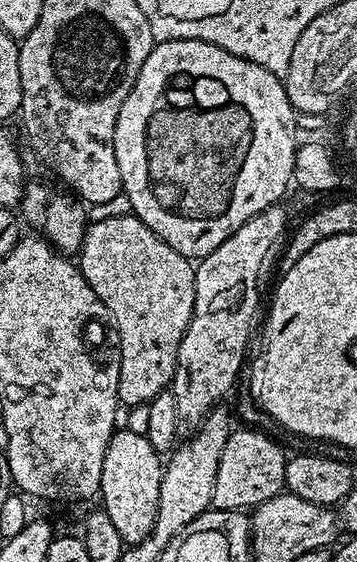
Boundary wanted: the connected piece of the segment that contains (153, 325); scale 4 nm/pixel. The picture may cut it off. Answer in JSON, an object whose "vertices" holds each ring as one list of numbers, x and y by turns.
{"vertices":[[137,215,110,217,108,220,91,222,86,228,80,254,76,262,83,277,92,285,96,297,108,309,110,321,118,330,120,353,120,377,118,378,118,401,127,408,150,400,169,388,176,369,176,357,180,341,190,324,194,308,195,264,176,249,172,249,159,235,152,233]]}

